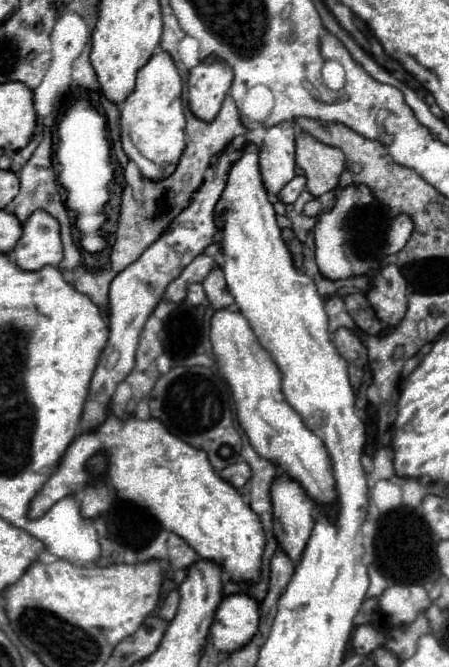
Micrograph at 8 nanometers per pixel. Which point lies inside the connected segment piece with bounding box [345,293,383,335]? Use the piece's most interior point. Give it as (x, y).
(362, 313)

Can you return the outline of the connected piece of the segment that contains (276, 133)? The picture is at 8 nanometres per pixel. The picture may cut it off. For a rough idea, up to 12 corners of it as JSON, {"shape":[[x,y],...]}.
{"shape":[[267,129],[263,187],[277,195],[295,177],[295,131]]}

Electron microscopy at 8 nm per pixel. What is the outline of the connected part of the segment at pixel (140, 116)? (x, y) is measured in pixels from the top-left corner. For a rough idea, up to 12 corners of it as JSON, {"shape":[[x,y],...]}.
{"shape":[[165,51],[123,101],[121,143],[141,175],[185,151],[181,77]]}

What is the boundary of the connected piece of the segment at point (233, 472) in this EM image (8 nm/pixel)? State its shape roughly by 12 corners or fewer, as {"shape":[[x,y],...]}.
{"shape":[[239,461],[219,473],[235,489],[241,489],[251,469]]}

